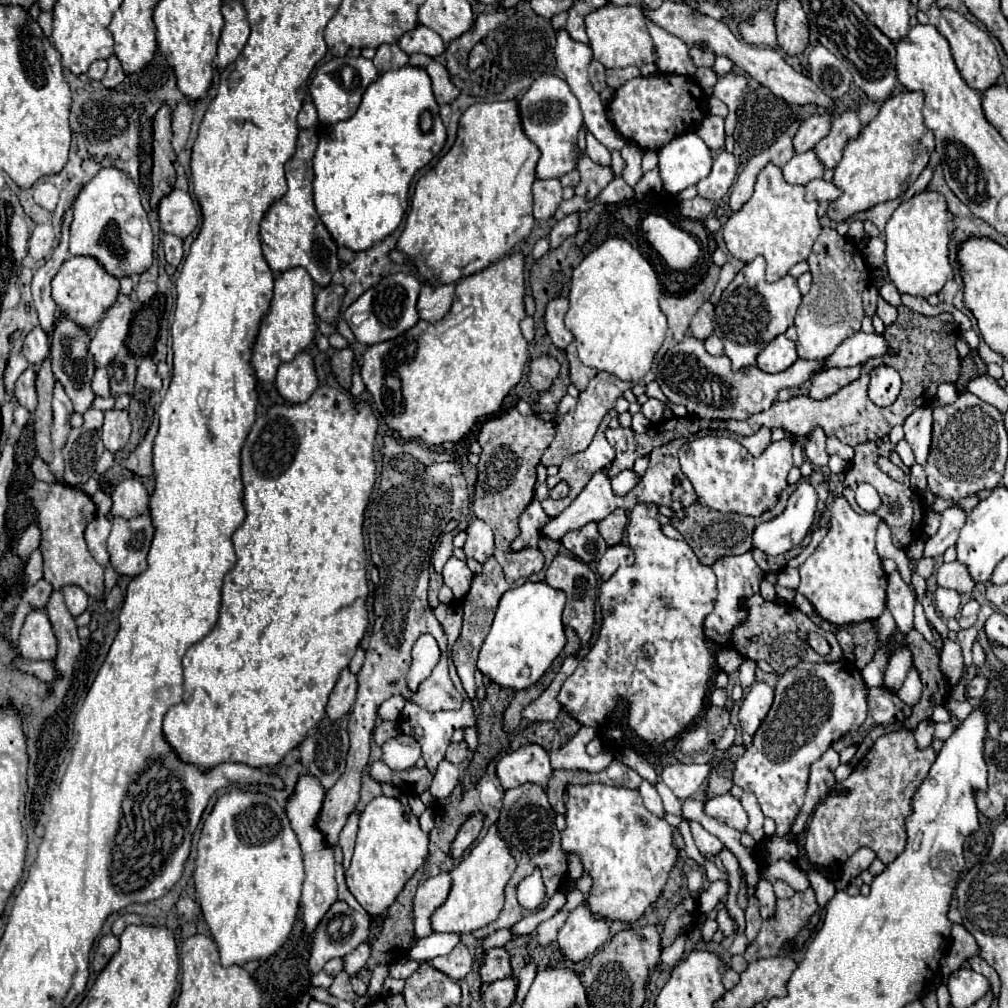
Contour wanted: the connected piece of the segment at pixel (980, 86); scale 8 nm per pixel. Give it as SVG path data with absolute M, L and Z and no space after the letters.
M943 8L941 10L941 18L937 22L937 30L941 36L947 38L951 50L953 50L953 60L961 72L961 76L965 78L965 82L983 92L985 88L993 86L999 76L1001 76L1001 64L999 64L999 56L997 56L997 50L989 38L987 32L983 32L979 26L975 26L973 22L969 22L963 14L959 14L957 10L951 10L951 8Z

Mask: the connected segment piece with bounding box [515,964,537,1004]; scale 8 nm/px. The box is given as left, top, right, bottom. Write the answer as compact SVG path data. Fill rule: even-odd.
M529 964L529 966L525 966L521 972L519 972L519 976L517 976L517 982L519 982L519 986L517 986L517 998L515 998L515 1002L523 1002L523 998L525 998L525 994L527 994L527 990L529 990L529 986L531 986L531 982L533 982L533 978L535 978L535 966L533 964Z

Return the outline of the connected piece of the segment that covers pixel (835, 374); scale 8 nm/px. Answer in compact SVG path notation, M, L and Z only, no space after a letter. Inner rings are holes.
M853 366L853 368L827 368L817 372L811 378L811 388L809 388L809 396L815 400L823 400L835 392L839 392L843 386L851 384L853 380L859 378L861 366Z

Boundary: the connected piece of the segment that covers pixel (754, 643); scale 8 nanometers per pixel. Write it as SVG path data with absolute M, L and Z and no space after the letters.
M753 594L751 598L745 600L743 608L747 610L747 618L745 618L745 622L741 622L741 626L733 628L731 646L735 650L747 650L745 656L751 658L751 660L769 662L777 676L785 674L789 668L797 666L801 660L807 660L807 662L835 662L835 660L843 658L843 652L841 652L833 632L825 632L825 640L831 646L831 652L827 656L819 656L811 650L811 646L807 644L807 634L809 634L809 630L821 630L821 628L815 626L811 622L811 618L807 614L803 614L793 604L767 602L761 594Z

